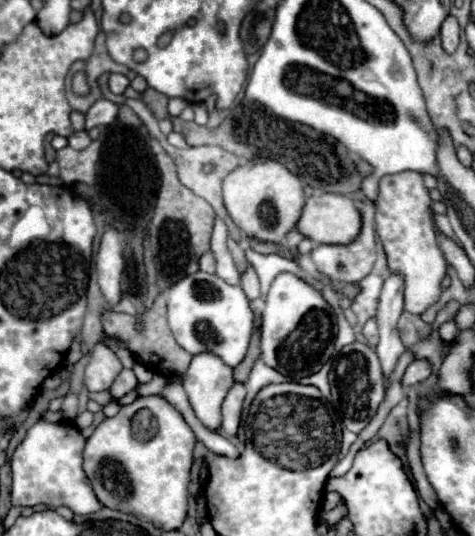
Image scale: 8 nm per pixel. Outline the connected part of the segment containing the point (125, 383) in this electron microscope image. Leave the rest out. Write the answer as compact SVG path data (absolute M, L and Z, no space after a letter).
M124 368L124 370L116 376L116 380L114 380L114 384L112 384L110 388L118 388L118 398L122 398L126 392L130 392L130 390L134 388L134 384L136 384L136 382L138 382L138 380L136 380L134 372Z

